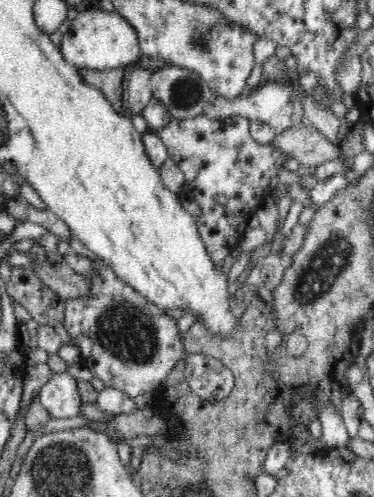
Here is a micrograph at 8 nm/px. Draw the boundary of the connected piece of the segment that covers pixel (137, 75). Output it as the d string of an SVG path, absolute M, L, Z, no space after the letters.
M138 65L129 68L129 76L127 76L127 101L125 105L131 108L131 112L141 115L143 108L149 104L152 99L151 90L151 74L152 70L143 69Z

